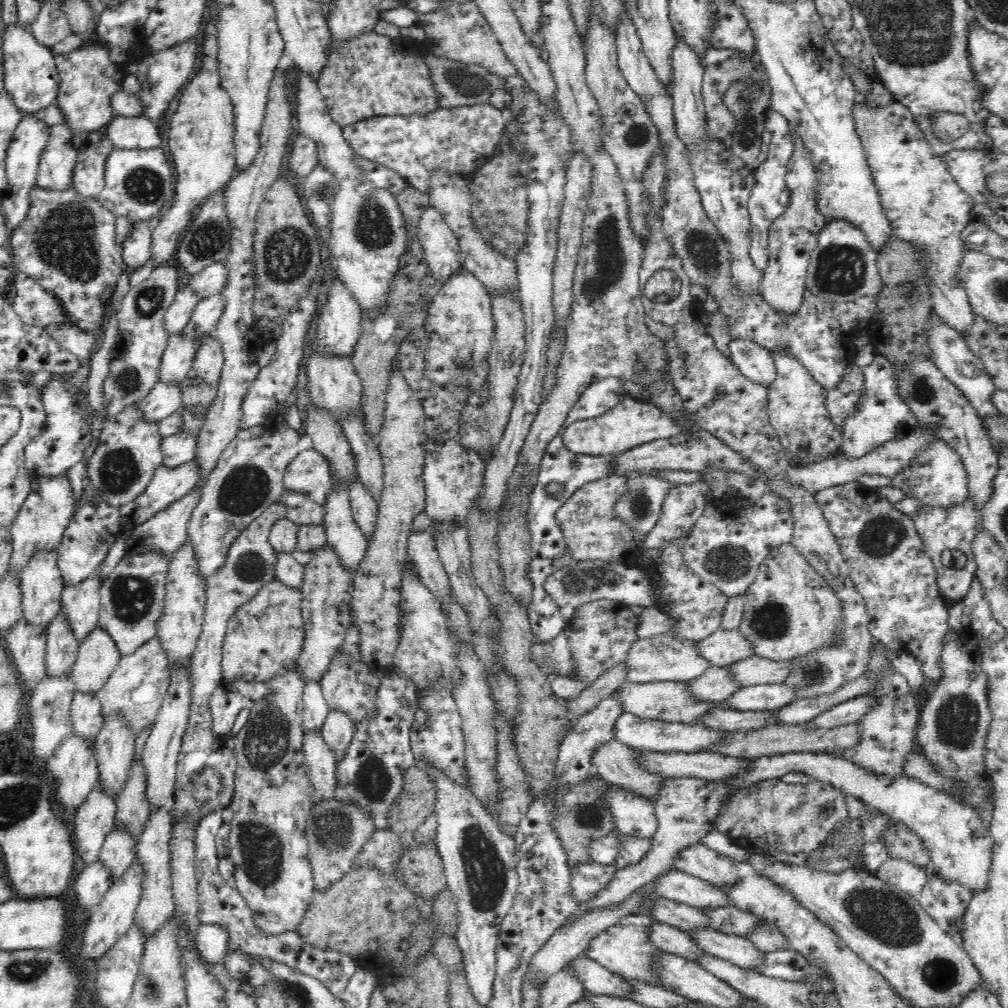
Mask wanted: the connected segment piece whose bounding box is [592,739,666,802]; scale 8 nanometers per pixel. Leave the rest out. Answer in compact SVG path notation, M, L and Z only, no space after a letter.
M612 739L597 746L592 765L594 775L602 777L610 785L617 785L655 802L663 776L652 775L640 767L640 752L627 744Z

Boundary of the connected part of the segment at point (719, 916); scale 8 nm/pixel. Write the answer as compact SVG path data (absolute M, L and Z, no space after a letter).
M722 906L714 910L705 910L702 912L708 917L711 926L718 932L726 934L735 934L744 937L757 929L756 915L751 912L744 912L735 906Z

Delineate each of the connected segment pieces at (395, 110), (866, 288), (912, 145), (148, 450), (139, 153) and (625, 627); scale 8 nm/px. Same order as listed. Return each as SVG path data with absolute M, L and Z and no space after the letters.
M375 31L348 41L330 41L327 61L318 88L334 122L342 127L373 116L427 114L438 106L438 91L430 77L430 67L422 57L410 52L410 44Z
M829 220L818 233L816 248L811 252L806 278L807 290L830 302L848 302L876 295L882 290L882 277L877 267L877 252L870 247L866 234L846 220Z
M898 101L886 108L870 108L854 102L852 116L856 132L878 189L884 215L893 234L920 247L928 261L933 312L963 337L976 315L959 276L962 254L966 249L962 232L971 222L974 200L960 189L944 158L934 157L930 142L917 127L917 119Z
M132 404L116 416L104 419L98 435L96 450L88 459L86 470L91 485L101 492L102 500L110 506L124 506L140 496L154 473L163 464L160 429L158 423L144 421L137 404Z
M114 147L106 159L105 186L96 199L115 216L154 223L160 210L170 204L174 195L172 168L162 148L122 150Z
M605 598L583 604L576 608L573 614L565 634L569 639L572 661L576 670L568 676L574 681L580 680L592 685L610 668L626 661L632 644L640 639L638 637L640 619L628 609L626 604Z

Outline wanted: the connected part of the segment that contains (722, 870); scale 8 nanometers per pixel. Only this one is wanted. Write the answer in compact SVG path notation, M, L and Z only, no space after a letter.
M702 841L681 850L679 857L675 858L674 868L700 877L718 888L733 885L740 876L735 860L708 848Z

